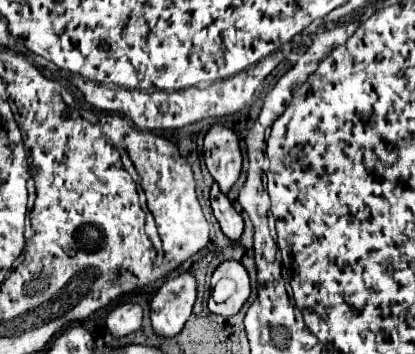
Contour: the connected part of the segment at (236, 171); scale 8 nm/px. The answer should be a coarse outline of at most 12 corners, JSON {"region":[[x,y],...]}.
{"region":[[224,125],[204,137],[204,163],[228,193],[242,171],[238,137]]}

